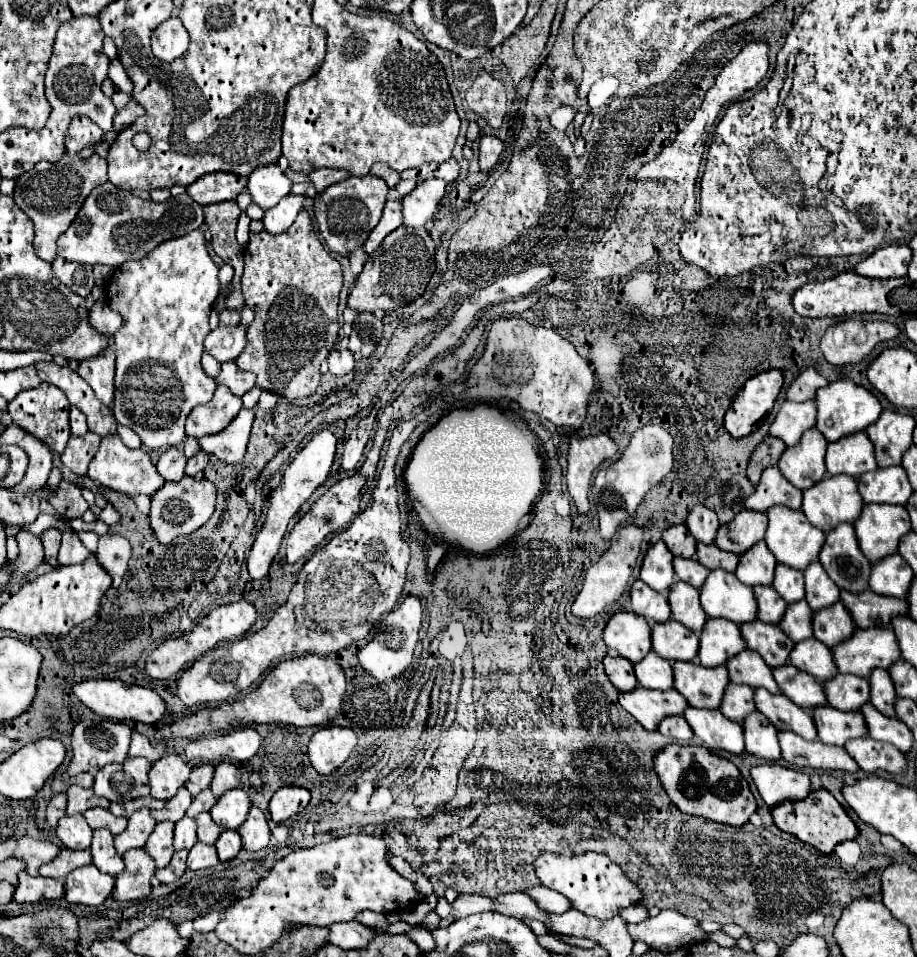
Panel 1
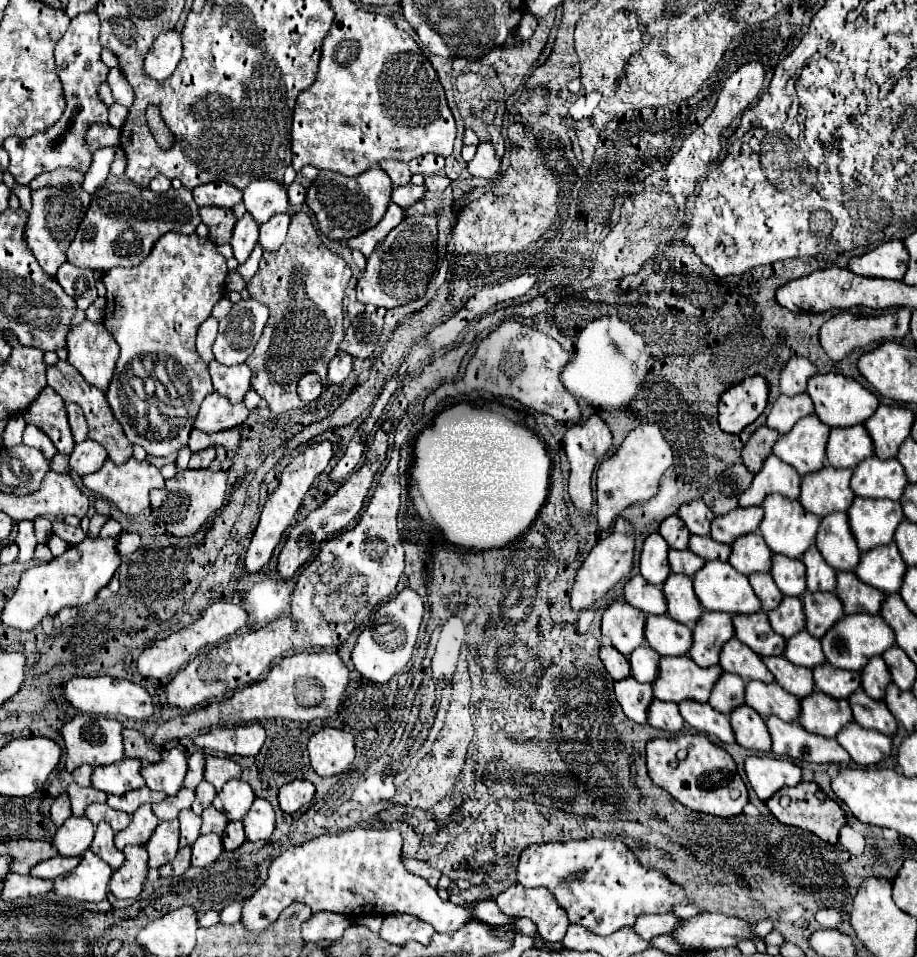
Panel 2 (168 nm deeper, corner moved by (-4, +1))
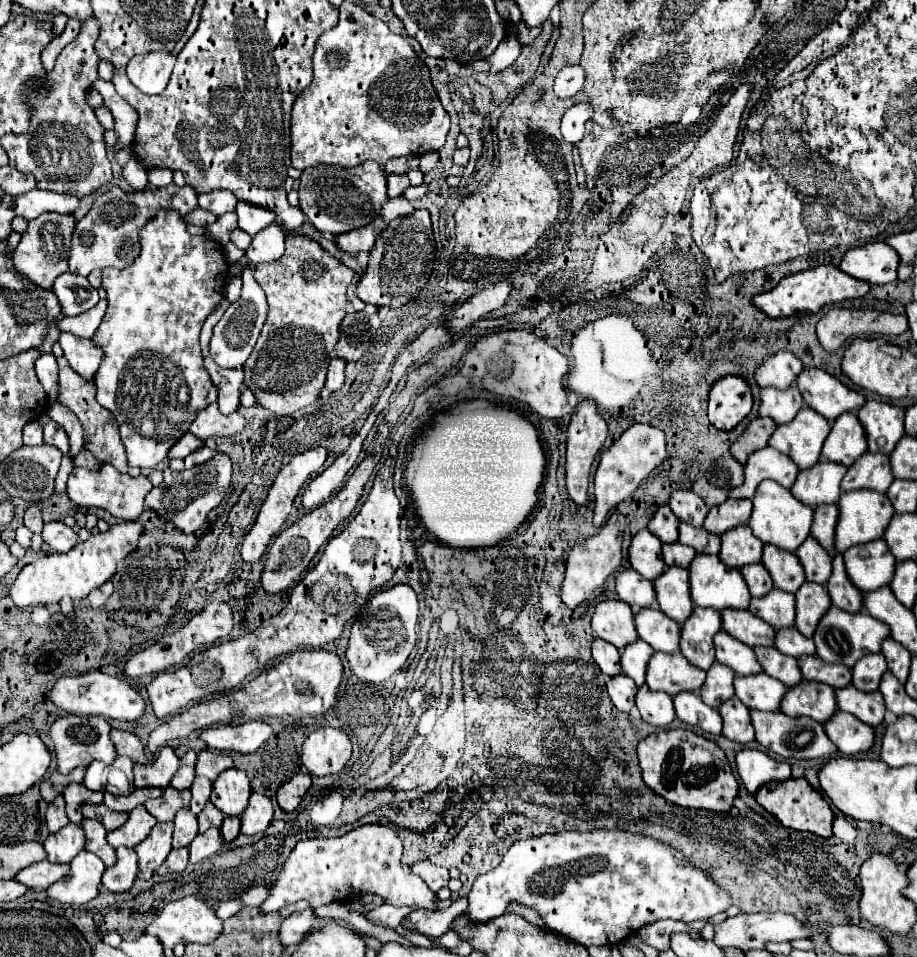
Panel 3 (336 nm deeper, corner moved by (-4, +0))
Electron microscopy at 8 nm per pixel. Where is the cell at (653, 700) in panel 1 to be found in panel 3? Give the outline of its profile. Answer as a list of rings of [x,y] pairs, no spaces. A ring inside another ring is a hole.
[[[622,673],[614,675],[608,679],[606,689],[608,689],[608,695],[610,695],[612,703],[616,705],[616,709],[630,713],[630,709],[634,707],[634,697],[636,697],[636,685],[632,683],[632,679],[628,679]]]

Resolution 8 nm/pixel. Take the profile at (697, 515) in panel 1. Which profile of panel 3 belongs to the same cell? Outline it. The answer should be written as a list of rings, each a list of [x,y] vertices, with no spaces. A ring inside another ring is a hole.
[[[684,489],[674,491],[668,505],[680,521],[686,521],[694,527],[702,527],[706,515],[708,515],[706,503],[692,491],[684,491]]]

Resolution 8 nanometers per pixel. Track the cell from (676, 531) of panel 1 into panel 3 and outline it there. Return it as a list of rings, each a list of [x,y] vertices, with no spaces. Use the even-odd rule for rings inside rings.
[[[662,505],[648,521],[648,531],[654,533],[662,543],[674,543],[678,541],[678,523],[680,519],[676,519],[672,509],[668,505]]]

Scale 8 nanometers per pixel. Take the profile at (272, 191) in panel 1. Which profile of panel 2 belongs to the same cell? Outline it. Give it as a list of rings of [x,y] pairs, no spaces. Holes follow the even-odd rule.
[[[254,180],[244,188],[246,210],[260,222],[268,222],[274,214],[288,210],[286,184],[276,180]]]

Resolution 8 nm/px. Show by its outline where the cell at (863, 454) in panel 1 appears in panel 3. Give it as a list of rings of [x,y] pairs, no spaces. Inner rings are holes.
[[[844,413],[836,417],[836,421],[832,423],[832,431],[824,441],[822,455],[828,461],[848,467],[864,451],[868,451],[866,435],[864,435],[864,427],[858,421],[856,413]]]

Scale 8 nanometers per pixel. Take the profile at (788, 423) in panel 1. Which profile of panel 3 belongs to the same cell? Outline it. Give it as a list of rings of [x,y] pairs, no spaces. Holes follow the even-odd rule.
[[[796,385],[788,387],[786,391],[780,391],[776,387],[764,387],[760,389],[760,417],[772,417],[776,423],[788,423],[796,417],[796,413],[802,409],[804,401],[800,391],[796,391]]]

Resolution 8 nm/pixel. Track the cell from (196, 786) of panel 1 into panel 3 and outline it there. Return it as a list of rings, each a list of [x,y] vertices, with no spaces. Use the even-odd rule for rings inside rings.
[[[186,751],[186,755],[180,759],[180,767],[178,767],[176,775],[170,781],[170,787],[174,787],[176,791],[190,789],[192,779],[196,777],[196,773],[194,773],[196,767],[194,765],[196,765],[196,751]]]

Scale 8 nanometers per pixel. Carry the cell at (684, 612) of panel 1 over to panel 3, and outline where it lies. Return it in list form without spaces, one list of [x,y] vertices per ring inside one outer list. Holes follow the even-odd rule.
[[[668,567],[660,577],[652,581],[660,611],[664,611],[676,623],[682,623],[692,613],[692,599],[688,589],[688,569]]]

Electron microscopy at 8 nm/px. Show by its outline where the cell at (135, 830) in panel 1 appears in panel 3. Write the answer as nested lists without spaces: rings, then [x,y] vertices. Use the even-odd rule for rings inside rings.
[[[140,805],[140,807],[136,807],[136,809],[130,813],[128,821],[126,821],[120,829],[110,831],[110,833],[106,835],[106,839],[108,839],[108,843],[110,843],[114,849],[120,847],[120,845],[124,845],[124,847],[136,847],[140,841],[146,839],[146,835],[152,831],[152,827],[154,827],[156,823],[158,823],[158,821],[144,809],[144,805]]]

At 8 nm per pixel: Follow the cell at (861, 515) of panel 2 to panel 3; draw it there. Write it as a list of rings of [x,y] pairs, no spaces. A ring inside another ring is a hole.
[[[856,489],[856,491],[848,491],[848,493],[842,493],[840,499],[838,499],[838,523],[836,523],[836,551],[838,553],[844,553],[848,547],[852,545],[860,545],[860,543],[868,543],[872,539],[880,539],[894,515],[894,509],[892,509],[892,503],[890,499],[884,495],[884,493],[878,493],[878,491],[870,491],[870,489]]]

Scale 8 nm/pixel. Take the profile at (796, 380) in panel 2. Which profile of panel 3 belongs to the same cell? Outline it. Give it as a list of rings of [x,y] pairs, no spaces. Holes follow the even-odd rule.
[[[778,351],[776,355],[766,357],[760,367],[754,371],[754,379],[760,387],[790,387],[796,381],[796,375],[804,369],[802,361],[788,351]]]

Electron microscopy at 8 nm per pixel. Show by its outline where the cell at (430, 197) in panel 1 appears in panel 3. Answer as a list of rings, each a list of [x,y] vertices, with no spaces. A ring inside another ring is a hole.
[[[388,173],[388,175],[386,175],[386,181],[388,181],[388,197],[390,197],[390,199],[400,197],[402,191],[410,185],[410,181],[408,181],[406,175],[394,175],[394,173]]]

